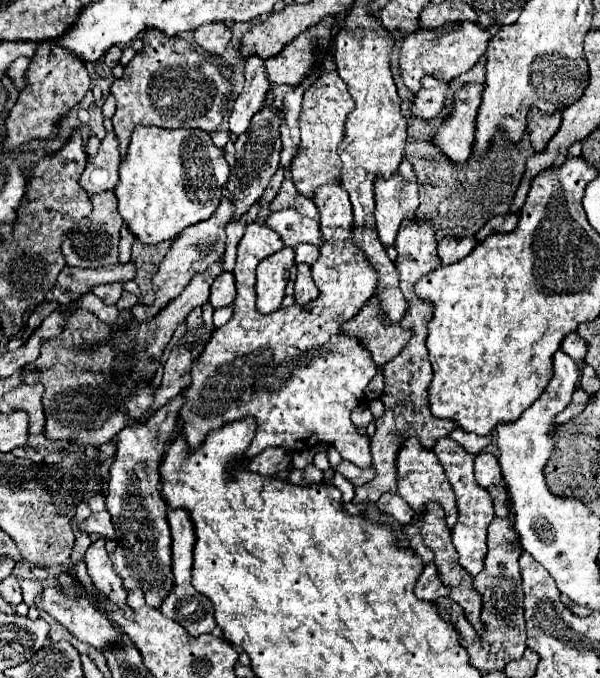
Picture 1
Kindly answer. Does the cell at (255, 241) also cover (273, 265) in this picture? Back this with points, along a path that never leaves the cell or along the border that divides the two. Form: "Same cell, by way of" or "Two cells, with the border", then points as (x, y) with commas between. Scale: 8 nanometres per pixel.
Two cells, with the border (256, 301), (255, 277), (258, 264), (264, 258), (276, 254), (278, 250), (282, 250), (285, 247)

